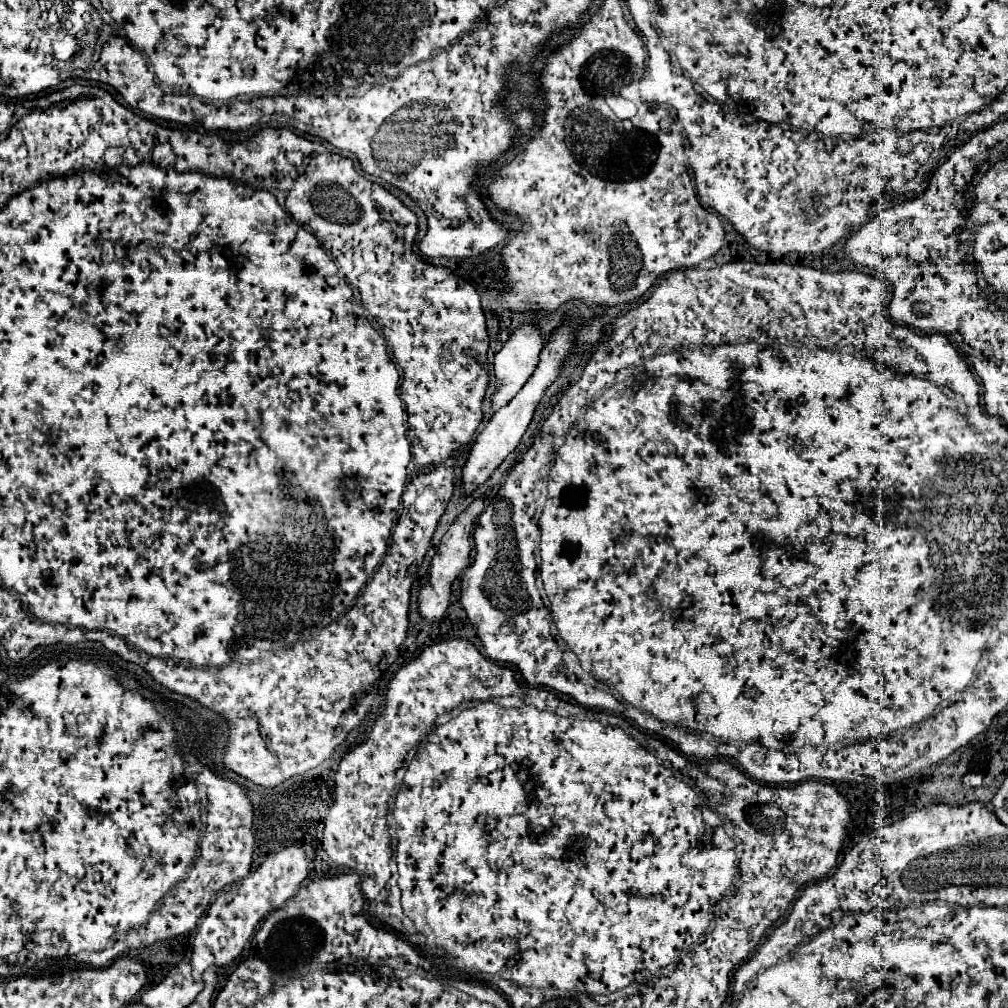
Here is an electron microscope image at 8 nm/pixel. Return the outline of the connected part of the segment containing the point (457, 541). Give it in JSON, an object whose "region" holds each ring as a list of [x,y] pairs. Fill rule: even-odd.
{"region":[[[478,496],[474,498],[474,502],[450,524],[450,530],[444,534],[440,546],[438,546],[438,554],[432,558],[432,564],[430,564],[430,576],[426,580],[426,584],[422,586],[420,590],[420,616],[426,620],[426,622],[436,622],[444,616],[448,604],[450,604],[450,586],[454,582],[456,576],[460,576],[460,572],[468,566],[470,562],[470,536],[472,536],[472,528],[474,528],[474,522],[478,518],[478,514],[484,510],[484,498],[486,496]]]}

